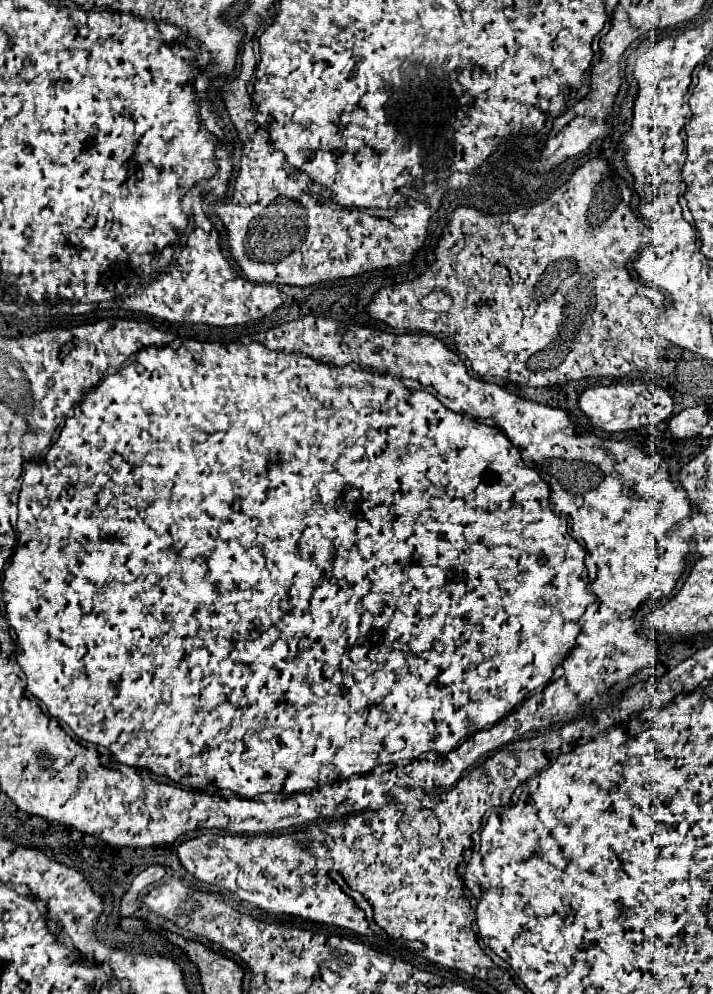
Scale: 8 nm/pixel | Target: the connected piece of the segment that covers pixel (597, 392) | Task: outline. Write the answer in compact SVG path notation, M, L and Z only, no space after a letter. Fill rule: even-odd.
M617 383L586 388L578 398L578 408L594 428L600 428L604 432L620 432L648 424L656 426L662 420L668 420L672 414L672 398L666 390L652 384Z

